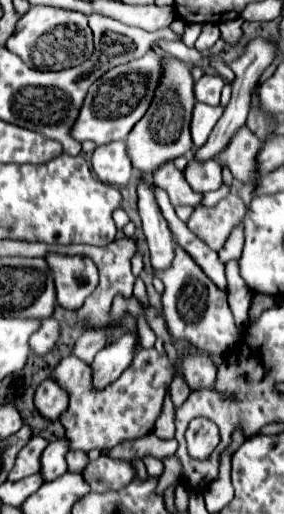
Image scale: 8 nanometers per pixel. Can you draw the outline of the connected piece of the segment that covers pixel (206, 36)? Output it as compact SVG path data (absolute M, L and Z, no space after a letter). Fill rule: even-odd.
M206 23L202 24L200 36L194 44L194 48L198 52L210 50L214 46L214 42L220 38L220 30L218 24Z

